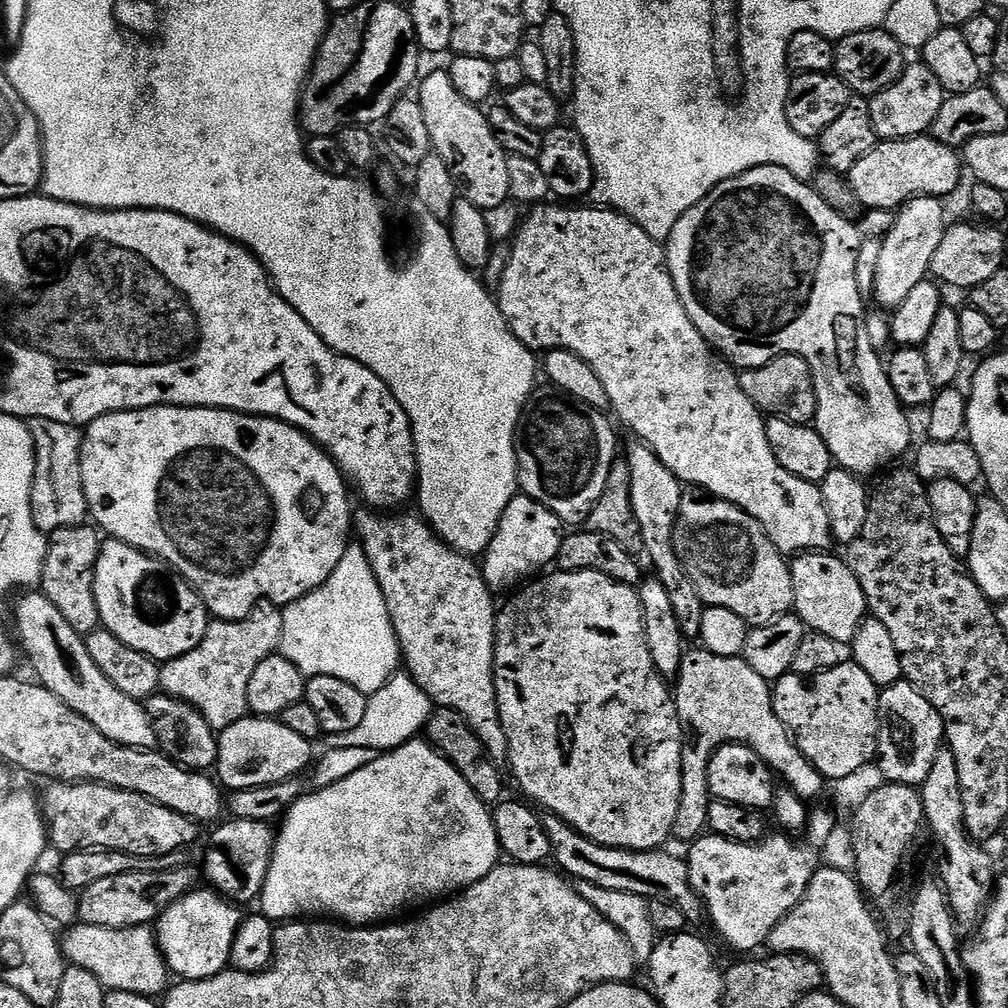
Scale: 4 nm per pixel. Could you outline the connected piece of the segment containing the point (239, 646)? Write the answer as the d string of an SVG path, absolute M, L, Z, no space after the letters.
M261 602L253 608L252 613L241 620L213 619L208 625L206 634L190 654L179 656L173 660L166 660L160 664L160 686L165 696L173 696L194 706L206 718L206 722L214 730L229 728L234 722L243 720L249 715L248 687L250 677L258 666L268 656L279 649L282 638L283 611L271 602Z

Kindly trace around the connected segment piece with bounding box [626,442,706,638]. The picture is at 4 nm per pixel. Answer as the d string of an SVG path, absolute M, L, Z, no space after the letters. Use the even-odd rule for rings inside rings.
M632 442L626 459L630 466L630 506L634 506L634 518L638 518L638 527L642 529L644 552L656 571L653 572L655 579L666 586L666 595L674 605L674 618L678 618L680 633L686 638L699 637L706 605L700 599L698 590L686 582L684 567L674 550L674 530L686 491L685 485L681 484L673 472L666 470L658 454L654 454L648 444Z

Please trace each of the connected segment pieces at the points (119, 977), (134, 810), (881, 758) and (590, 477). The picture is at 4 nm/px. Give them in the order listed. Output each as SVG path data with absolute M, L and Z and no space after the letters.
M77 922L65 932L68 932L62 936L65 961L73 968L90 970L108 992L129 992L153 998L167 993L170 987L168 961L160 952L160 944L151 927L114 930Z
M52 782L49 785L44 792L44 800L42 796L42 811L51 847L53 849L56 847L60 854L95 848L127 852L136 857L153 858L168 855L180 849L187 849L196 840L196 831L198 831L196 821L188 820L182 814L178 814L142 794L130 794L126 790L118 790L105 784Z
M899 680L883 689L880 694L880 739L878 741L878 765L883 779L890 784L910 784L919 786L926 782L926 774L938 758L938 750L945 743L944 723L926 702L924 695L915 684Z
M551 386L537 387L524 405L516 441L519 491L558 514L565 525L580 526L587 521L606 490L610 466L618 458L613 421L604 415L601 409L586 406Z

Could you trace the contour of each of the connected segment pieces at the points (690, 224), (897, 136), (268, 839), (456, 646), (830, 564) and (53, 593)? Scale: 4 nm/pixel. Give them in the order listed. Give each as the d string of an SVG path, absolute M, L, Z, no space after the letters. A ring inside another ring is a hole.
M778 166L755 168L719 184L710 194L706 194L706 198L702 198L702 202L698 202L678 218L666 241L668 273L674 278L678 298L682 298L682 306L686 306L686 314L692 319L696 329L729 364L740 370L766 366L766 362L770 362L775 356L801 356L812 368L816 387L818 406L814 426L822 434L826 446L830 446L833 461L848 472L853 472L855 476L868 478L871 472L876 472L879 468L887 469L896 462L891 460L898 459L908 447L913 447L912 428L908 425L909 413L890 386L885 361L870 342L866 311L864 312L866 298L860 292L836 292L836 276L840 276L840 248L848 248L848 244L844 244L844 236L840 236L840 216L834 214L834 210L830 210L830 206L826 206L822 198L818 198L815 187L794 178L794 174ZM816 236L824 236L824 260L820 260L820 280L816 280Z
M923 62L909 63L898 78L898 82L894 82L886 90L868 100L870 122L874 122L874 130L880 140L905 140L911 136L923 136L931 129L934 118L938 118L938 110L942 110L945 99L946 93L942 82L934 78L934 73Z
M229 819L227 823L221 823L215 829L217 832L212 836L212 849L204 856L204 872L212 883L209 885L225 900L237 906L245 906L244 904L250 903L251 900L252 903L259 901L264 890L277 833L273 825L266 822Z
M364 510L364 513L357 515L354 520L354 532L358 537L359 543L362 545L366 558L370 562L370 566L374 570L374 578L378 582L378 586L382 590L382 594L386 598L386 610L392 619L392 625L396 631L396 641L400 643L400 655L402 657L403 667L409 676L414 678L414 682L432 699L433 705L449 708L450 710L458 710L458 714L462 714L462 718L466 718L466 722L470 726L470 730L474 730L474 734L478 734L478 738L482 742L482 746L486 746L488 756L491 760L504 762L508 759L508 743L506 742L506 734L502 730L502 718L498 714L498 698L496 697L496 687L494 686L494 646L496 645L496 614L498 611L497 597L484 580L484 573L481 565L477 563L473 557L464 556L461 552L456 552L449 544L445 544L436 532L428 525L428 521L423 515L416 516L400 516L404 514L381 514L376 510Z
M824 550L801 552L791 561L794 582L792 607L807 631L826 634L826 638L834 638L834 642L851 645L854 634L858 634L862 622L869 615L866 594L862 586L858 586L858 578L854 578L854 570L850 570L847 559L840 557L839 560L828 555L832 554Z
M83 523L73 528L59 528L51 532L47 537L48 553L44 559L44 569L39 583L44 596L50 598L54 606L58 606L62 618L66 618L66 622L74 626L77 634L85 638L101 627L94 582L102 536L95 527L88 527L87 523Z

